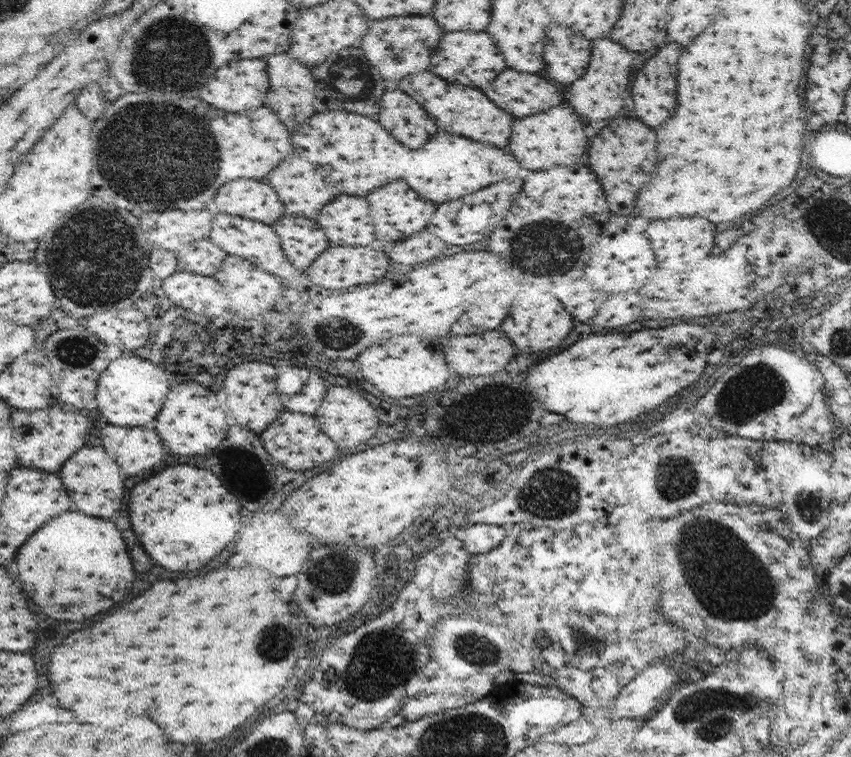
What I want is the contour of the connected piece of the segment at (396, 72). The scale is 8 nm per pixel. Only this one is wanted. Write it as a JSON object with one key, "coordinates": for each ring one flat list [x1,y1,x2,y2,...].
{"coordinates":[[400,16,384,18,368,28,362,38,362,50,368,60,378,66,384,78,404,78,408,74,426,70,430,66,430,56,440,40,440,28,432,16]]}

